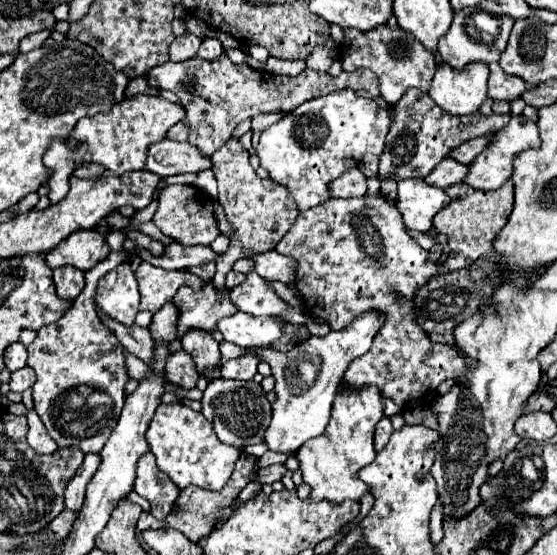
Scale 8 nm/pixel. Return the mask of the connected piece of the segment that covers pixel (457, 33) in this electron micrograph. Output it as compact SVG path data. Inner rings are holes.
M454 17L450 31L438 41L438 53L440 53L440 59L452 65L454 69L464 69L464 65L472 61L484 61L484 63L498 61L502 53L502 45L498 51L494 43L488 45L488 43L472 39L466 33L464 17Z

